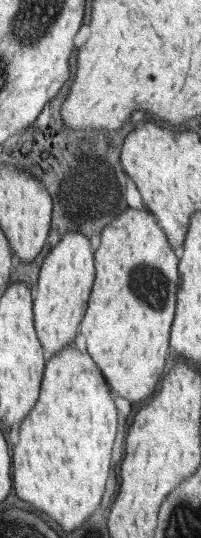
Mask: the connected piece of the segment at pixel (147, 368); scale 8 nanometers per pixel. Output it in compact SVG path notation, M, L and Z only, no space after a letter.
M130 207L104 227L94 256L96 280L81 326L87 351L102 369L111 391L131 403L142 402L152 396L158 380L164 374L166 356L170 350L170 326L178 303L178 284L181 283L178 278L178 258L174 256L171 243L166 240L167 236L164 236L165 232L160 227L153 214Z

